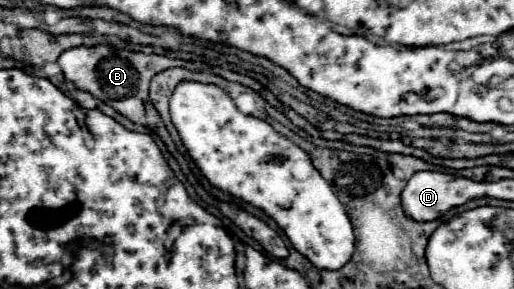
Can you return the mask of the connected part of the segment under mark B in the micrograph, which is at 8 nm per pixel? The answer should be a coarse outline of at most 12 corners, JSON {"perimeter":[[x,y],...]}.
{"perimeter":[[111,46],[65,50],[65,80],[173,142],[149,80],[195,62]]}

